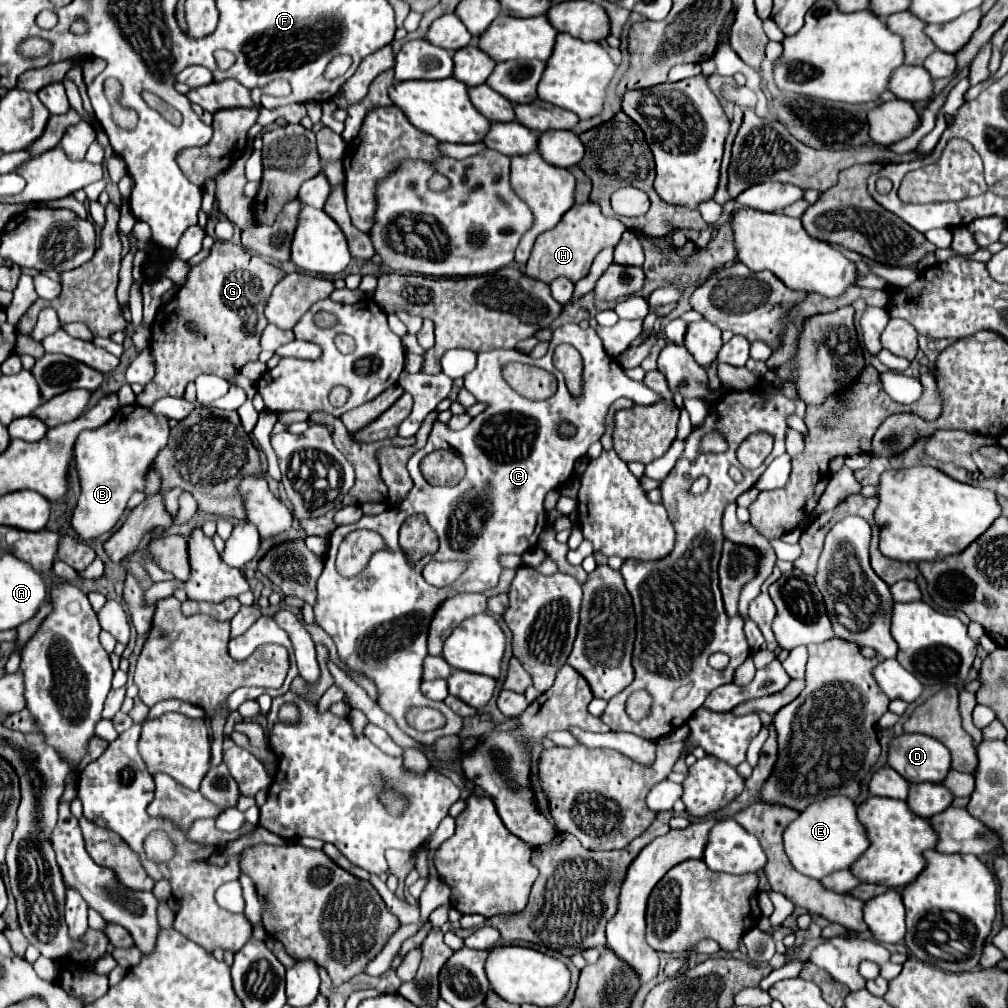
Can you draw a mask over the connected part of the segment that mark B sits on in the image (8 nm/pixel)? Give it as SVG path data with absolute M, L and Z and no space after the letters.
M128 405L120 407L118 413L94 431L82 431L74 445L76 469L80 477L80 499L72 515L72 527L82 539L96 539L120 521L126 509L126 501L134 489L144 489L144 477L158 455L168 443L168 419L150 413L146 407Z

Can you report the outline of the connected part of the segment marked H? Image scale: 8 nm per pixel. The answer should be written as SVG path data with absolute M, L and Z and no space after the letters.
M588 201L584 205L574 205L574 209L570 209L570 213L566 213L566 217L562 217L554 229L538 235L526 263L526 275L544 283L552 283L558 277L566 277L576 283L590 273L596 255L606 247L614 247L624 233L626 225L618 219L604 217L598 203Z

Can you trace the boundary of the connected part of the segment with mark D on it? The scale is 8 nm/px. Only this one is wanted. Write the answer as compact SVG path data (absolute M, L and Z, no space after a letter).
M904 733L890 743L888 763L910 783L942 783L950 771L950 751L928 735Z

